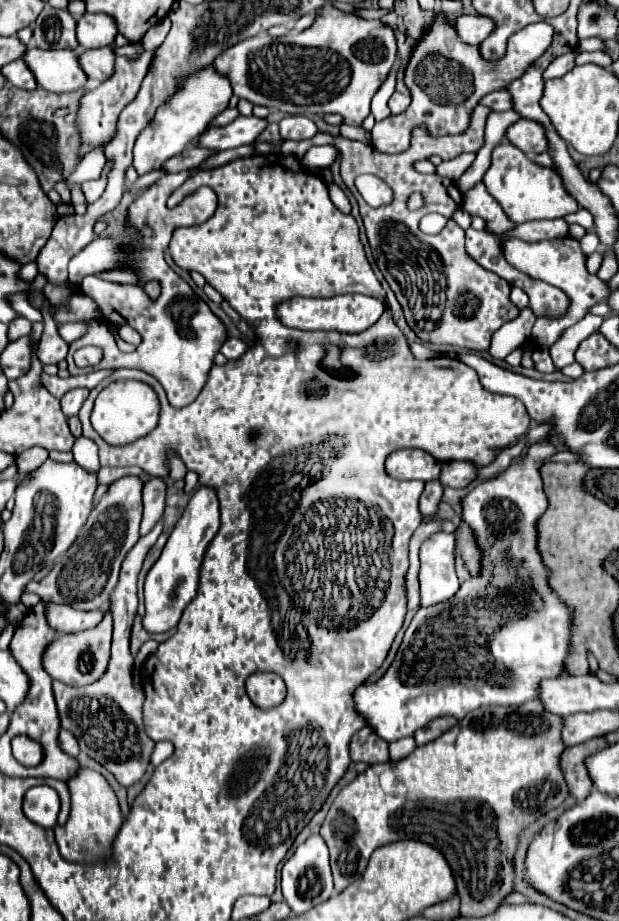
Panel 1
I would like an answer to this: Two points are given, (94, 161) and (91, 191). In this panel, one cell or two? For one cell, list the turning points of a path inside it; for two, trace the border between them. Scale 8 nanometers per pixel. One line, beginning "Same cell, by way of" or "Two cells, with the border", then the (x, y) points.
Two cells, with the border (82, 184), (91, 180), (99, 180), (99, 178), (101, 178), (101, 174), (103, 173), (104, 167), (106, 166), (106, 163)

